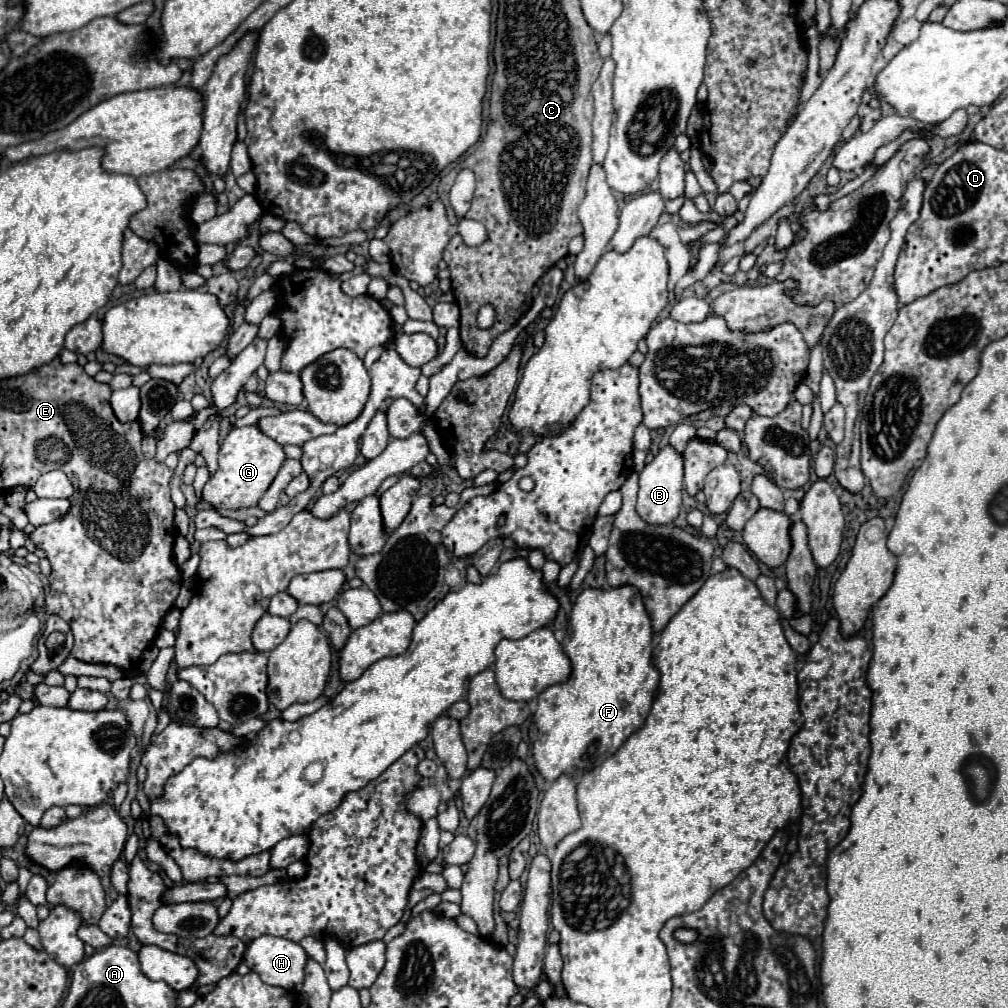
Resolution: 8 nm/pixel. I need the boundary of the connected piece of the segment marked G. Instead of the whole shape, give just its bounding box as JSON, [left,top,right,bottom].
[203,424,287,508]

